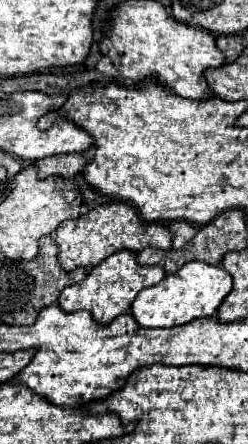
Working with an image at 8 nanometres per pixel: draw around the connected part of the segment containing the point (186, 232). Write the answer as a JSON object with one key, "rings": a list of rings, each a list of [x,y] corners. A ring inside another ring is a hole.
{"rings":[[[171,222],[169,224],[169,230],[173,232],[173,236],[175,236],[175,240],[173,240],[173,248],[181,248],[185,242],[189,242],[193,236],[195,236],[195,232],[197,232],[197,228],[193,226],[193,224],[189,224],[189,222]]]}

